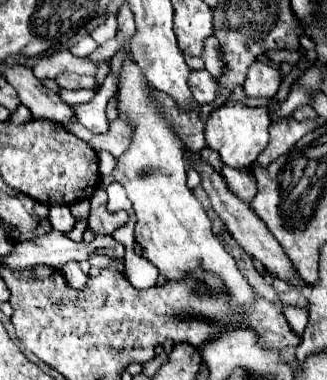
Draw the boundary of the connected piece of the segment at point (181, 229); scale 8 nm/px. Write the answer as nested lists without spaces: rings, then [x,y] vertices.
[[[127,57],[119,75],[117,99],[121,117],[127,117],[131,123],[135,123],[135,133],[129,149],[121,157],[117,157],[115,171],[101,178],[101,188],[106,190],[112,182],[121,183],[125,187],[137,215],[135,239],[143,247],[143,257],[157,265],[161,275],[169,279],[195,275],[195,279],[201,279],[205,283],[207,293],[227,293],[231,307],[251,305],[255,297],[251,285],[239,273],[235,259],[213,235],[211,221],[205,209],[185,185],[185,145],[167,125],[151,97],[153,95],[147,79],[133,63],[133,59]]]

